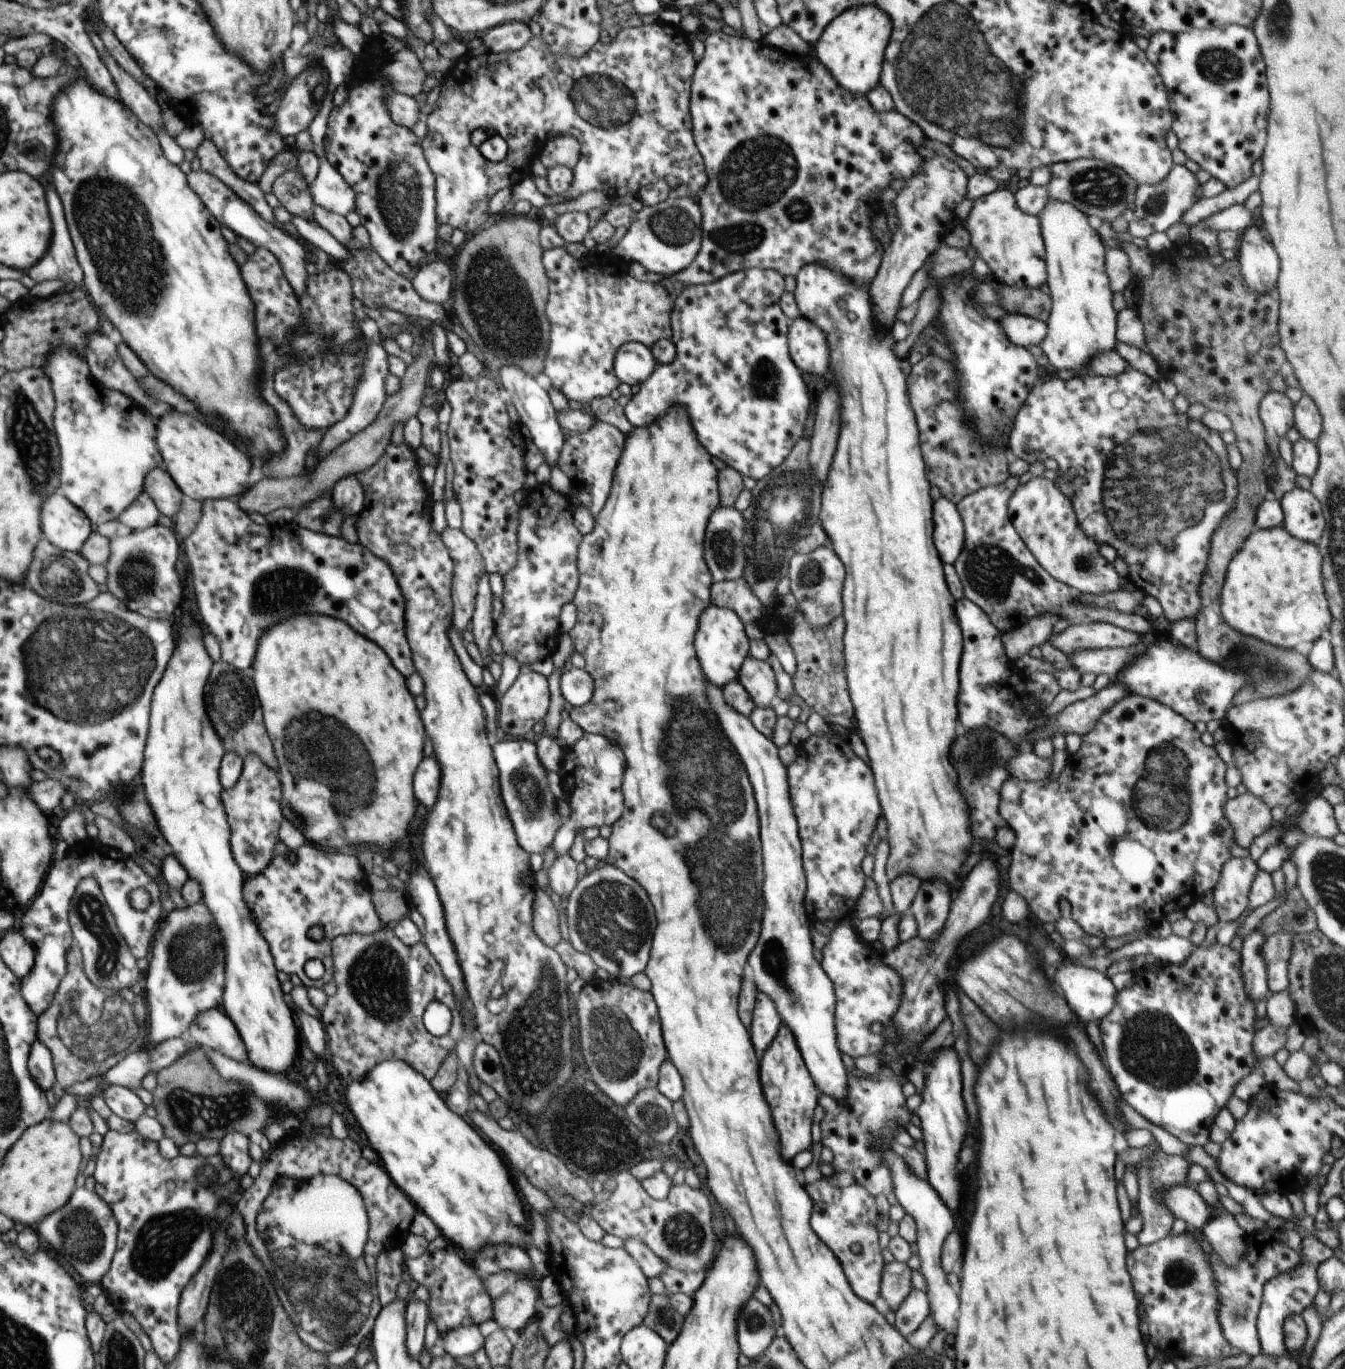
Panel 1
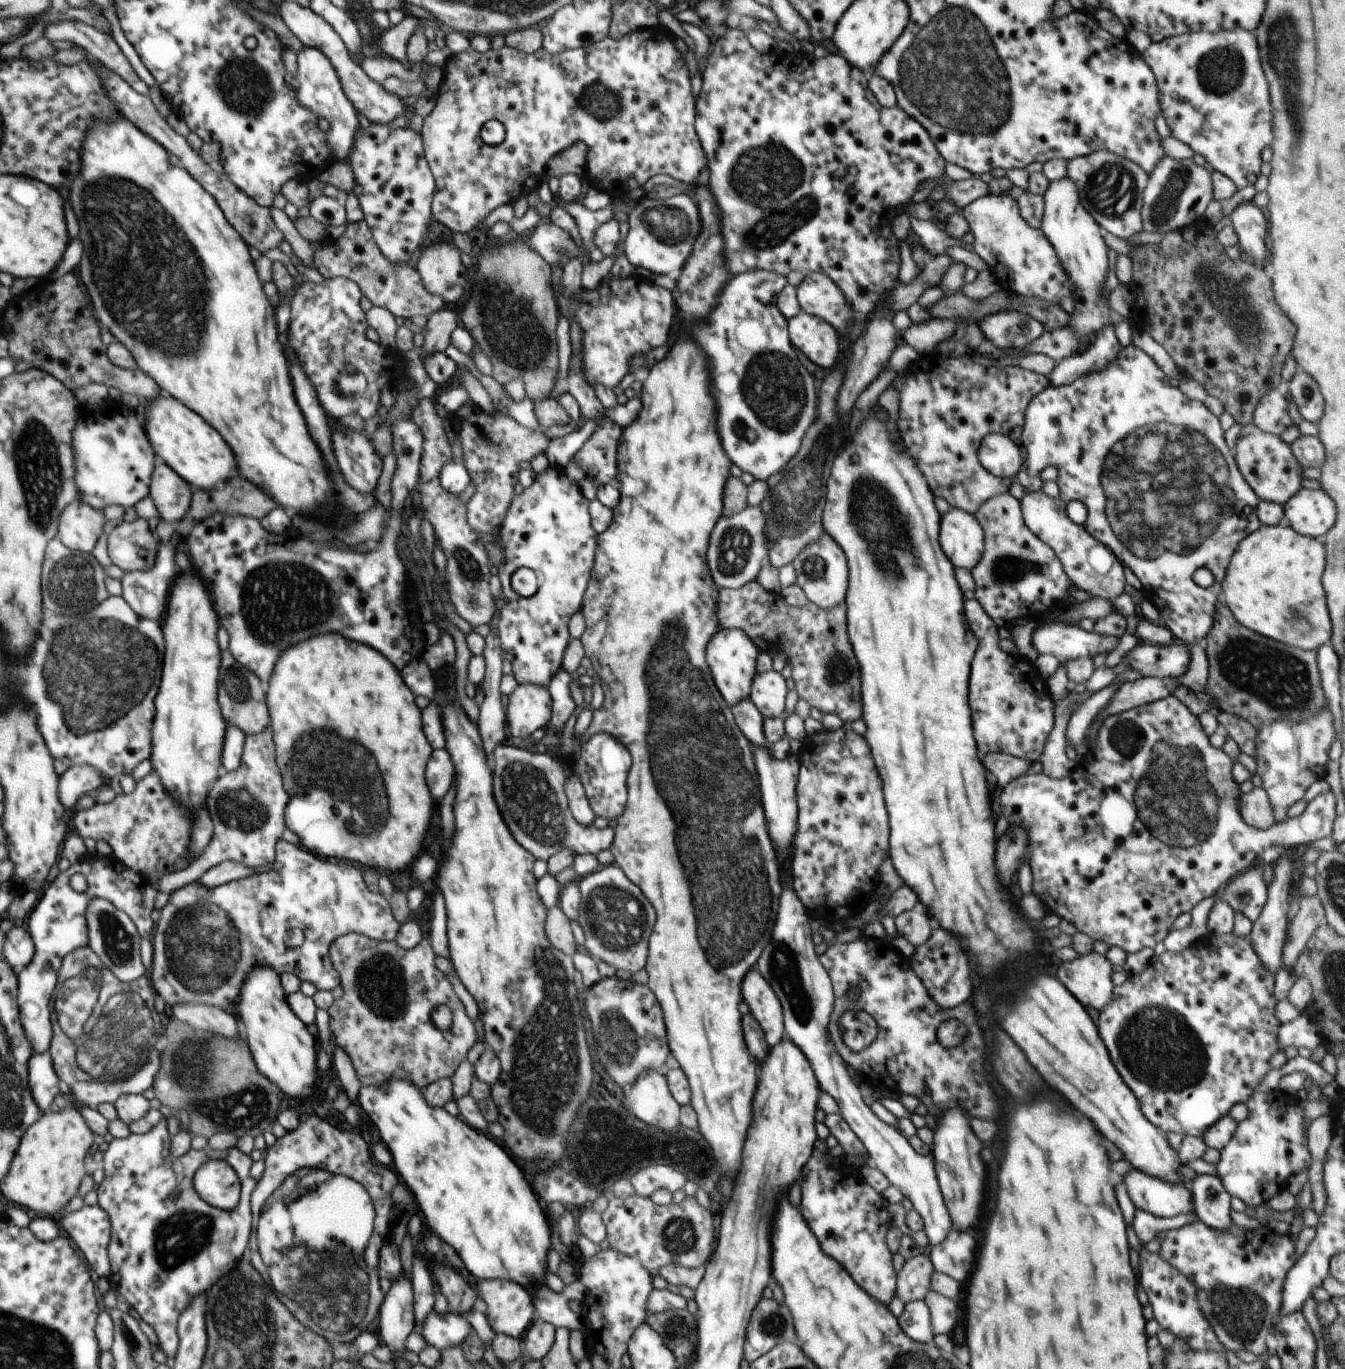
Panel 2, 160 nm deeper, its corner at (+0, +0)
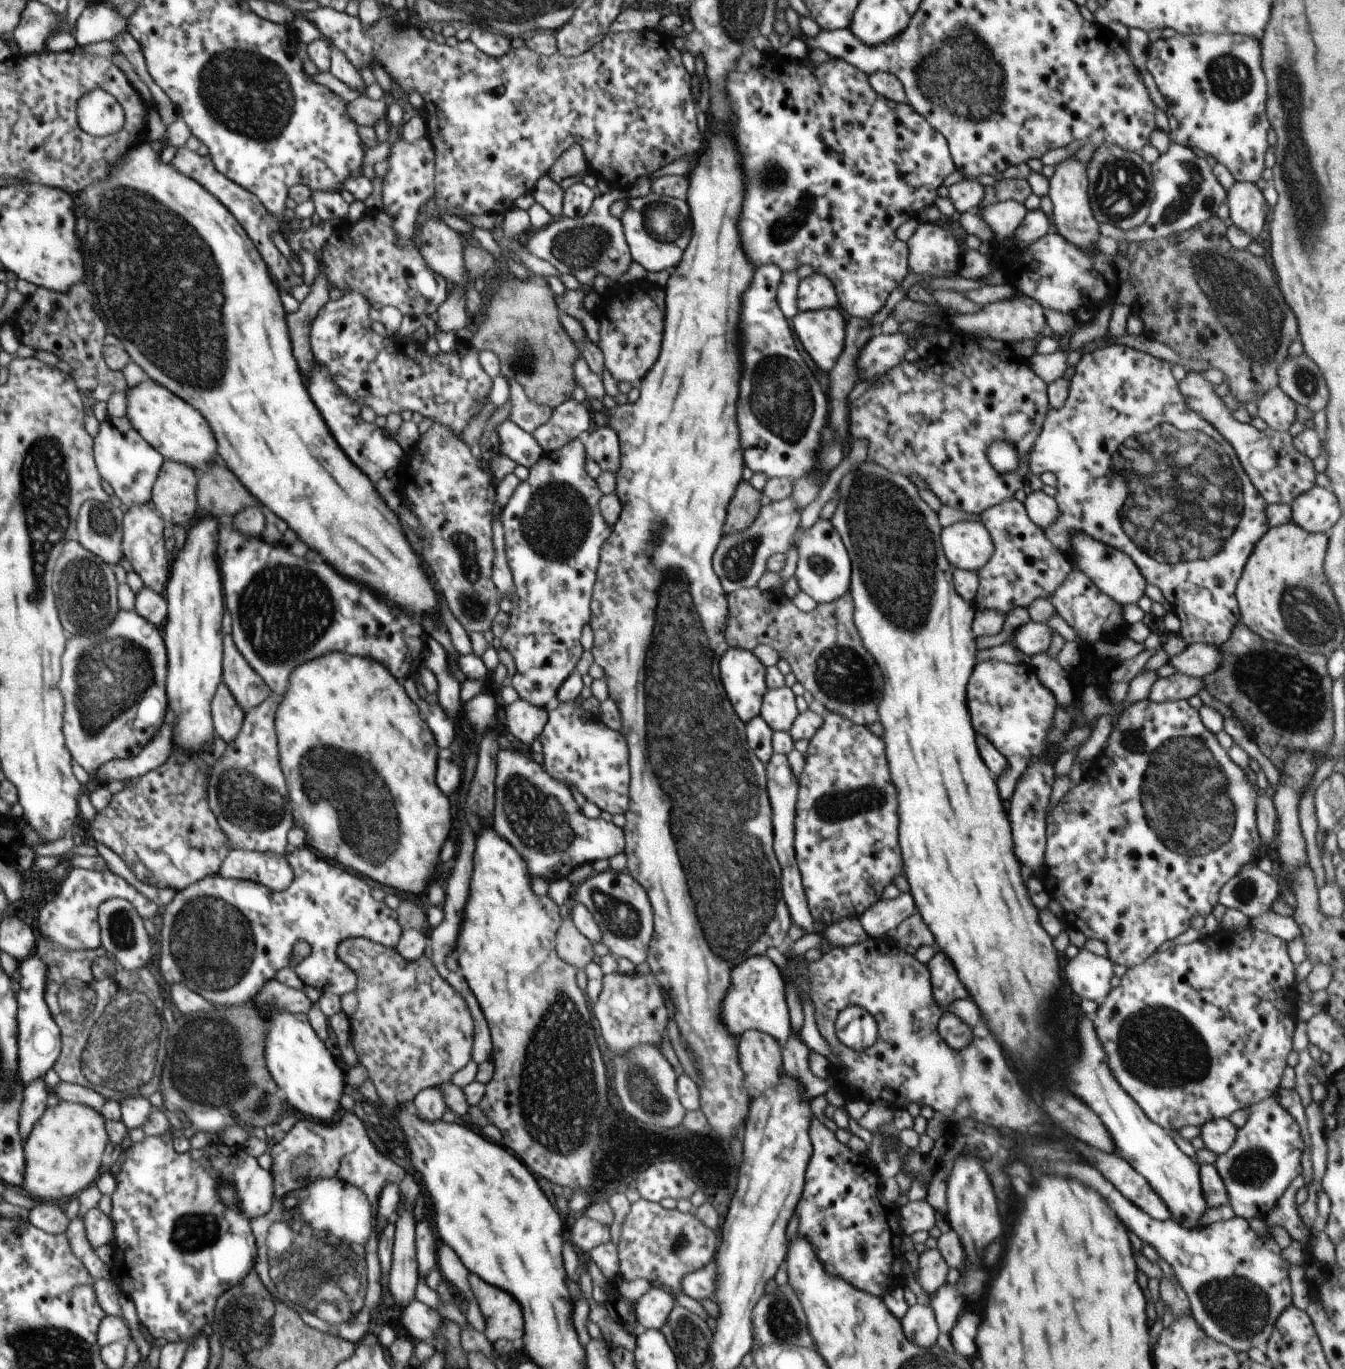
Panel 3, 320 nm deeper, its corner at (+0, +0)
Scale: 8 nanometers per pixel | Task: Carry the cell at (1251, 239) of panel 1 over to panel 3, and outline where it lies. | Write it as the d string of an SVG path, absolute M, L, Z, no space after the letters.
M1236 180L1227 190L1229 217L1254 240L1266 224L1270 206L1263 191L1256 183Z

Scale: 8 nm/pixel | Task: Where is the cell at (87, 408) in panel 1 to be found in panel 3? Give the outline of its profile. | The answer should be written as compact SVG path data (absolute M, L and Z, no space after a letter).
M125 416L108 418L100 423L100 431L95 438L97 467L114 489L115 495L126 506L141 505L150 500L150 490L162 470L162 455L136 430L131 419Z

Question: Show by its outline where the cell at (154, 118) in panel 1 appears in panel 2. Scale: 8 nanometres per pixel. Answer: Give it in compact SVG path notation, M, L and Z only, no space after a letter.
M58 20L46 26L44 39L51 42L72 42L84 48L94 60L98 60L105 68L118 74L135 92L149 96L152 90L138 77L128 58L124 56L118 44L109 34L96 30L84 22L74 20Z

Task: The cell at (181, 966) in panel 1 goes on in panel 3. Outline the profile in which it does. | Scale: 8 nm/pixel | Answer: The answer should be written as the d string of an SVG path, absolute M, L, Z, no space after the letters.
M307 846L290 848L286 851L286 856L292 865L294 878L292 884L279 893L248 879L227 879L220 874L203 878L202 881L175 892L162 915L163 925L158 937L162 944L160 972L166 982L185 984L214 1006L253 1003L260 987L274 979L280 969L290 964L294 944L298 940L306 940L312 950L294 969L299 979L322 994L342 996L355 992L357 976L338 958L339 944L346 939L364 937L395 949L404 931L400 926L397 911L370 895L371 884L367 884L357 875L348 874L340 866L332 866L322 857L316 857Z

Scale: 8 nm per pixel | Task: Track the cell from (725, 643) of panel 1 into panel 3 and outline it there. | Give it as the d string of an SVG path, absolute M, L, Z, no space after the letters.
M730 647L720 659L721 681L736 714L749 723L759 716L768 690L765 666L750 651Z

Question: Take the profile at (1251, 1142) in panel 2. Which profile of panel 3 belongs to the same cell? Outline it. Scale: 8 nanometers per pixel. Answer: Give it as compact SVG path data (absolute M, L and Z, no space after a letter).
M1276 1096L1268 1097L1248 1109L1246 1124L1237 1129L1235 1143L1228 1152L1216 1159L1214 1166L1224 1181L1228 1193L1228 1205L1233 1208L1235 1216L1247 1221L1252 1218L1265 1221L1292 1180L1302 1174L1302 1154L1304 1154L1305 1145L1297 1120L1277 1101Z

